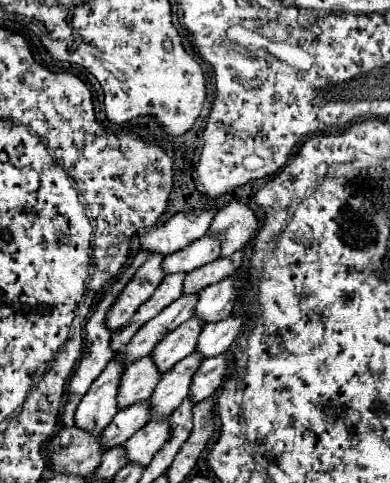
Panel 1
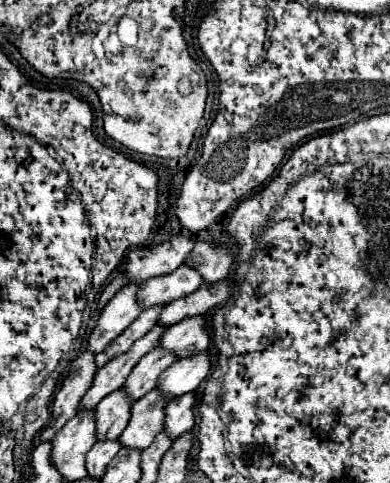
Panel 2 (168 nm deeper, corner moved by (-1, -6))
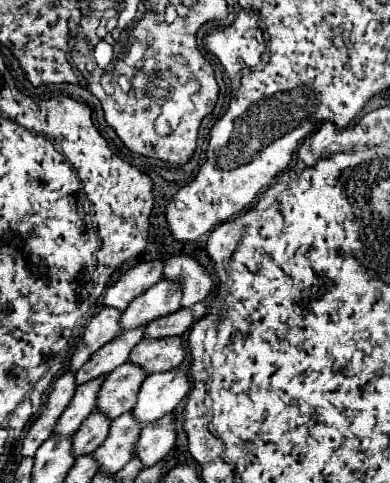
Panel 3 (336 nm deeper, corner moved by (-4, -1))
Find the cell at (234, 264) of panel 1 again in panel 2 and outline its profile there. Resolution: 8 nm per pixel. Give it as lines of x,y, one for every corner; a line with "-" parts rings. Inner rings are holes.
229,281
199,287
193,295
187,295
187,297
181,297
181,299
169,303
161,311
161,315
157,319
157,325
171,327
173,323
179,323
185,317
205,315
209,309
221,305
227,295
229,295

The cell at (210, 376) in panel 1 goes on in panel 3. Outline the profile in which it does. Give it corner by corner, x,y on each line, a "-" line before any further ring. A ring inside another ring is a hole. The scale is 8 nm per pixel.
170,412
142,428
140,440
136,442
136,456
142,458
144,466
152,466
162,460
176,442
176,414

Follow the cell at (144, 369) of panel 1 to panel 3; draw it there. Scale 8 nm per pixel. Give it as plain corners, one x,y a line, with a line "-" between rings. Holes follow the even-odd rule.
100,410
92,412
88,420
82,422
82,426
76,430
76,434
72,436
74,440
74,454
88,454
94,452
100,442
104,442
104,438
108,438
108,430
110,430
112,420
108,416
104,416

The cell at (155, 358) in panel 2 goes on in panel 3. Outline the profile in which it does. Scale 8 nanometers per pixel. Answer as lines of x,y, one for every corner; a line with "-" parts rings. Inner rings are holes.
124,362
112,370
98,394
98,410
110,418
118,418
120,414
132,410
146,376
146,370
134,362

